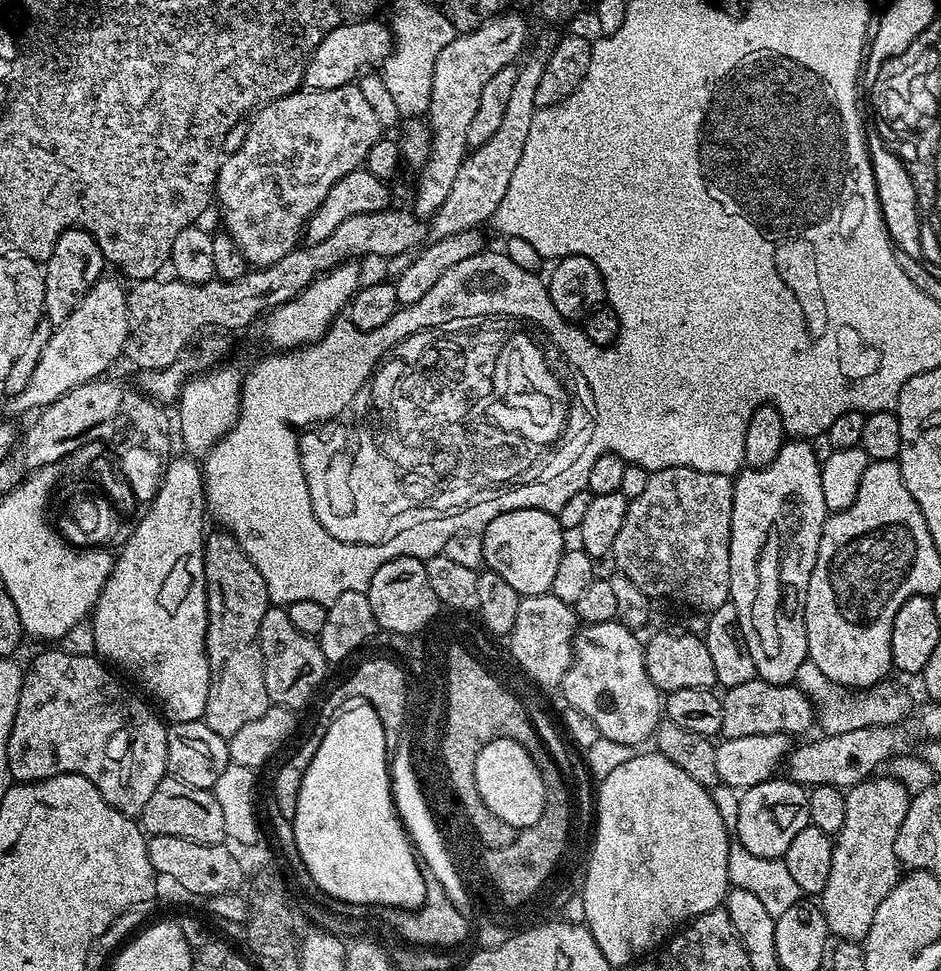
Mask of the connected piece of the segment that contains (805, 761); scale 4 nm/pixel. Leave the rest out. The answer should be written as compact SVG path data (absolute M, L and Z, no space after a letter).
M891 727L864 728L833 736L824 734L820 736L821 740L812 740L800 748L793 747L786 757L787 779L805 786L825 784L845 790L853 788L869 779L879 769L876 768L879 764L887 765L893 759L891 756L896 752L894 732Z

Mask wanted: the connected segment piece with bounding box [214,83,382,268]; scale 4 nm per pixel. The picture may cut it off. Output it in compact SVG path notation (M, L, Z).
M355 83L343 84L334 90L297 90L263 105L248 122L244 141L220 161L214 200L217 205L220 203L224 214L223 231L234 238L249 265L265 268L297 248L305 235L308 219L322 206L322 200L330 194L330 186L363 165L370 146L381 140L382 129L373 108Z

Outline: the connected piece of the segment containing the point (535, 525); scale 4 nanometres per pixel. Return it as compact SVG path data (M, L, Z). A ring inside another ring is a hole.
M533 508L503 512L483 528L482 535L484 538L484 562L487 571L499 574L507 584L514 586L514 590L518 590L520 596L551 592L554 573L558 571L558 558L562 558L566 547L566 541L564 541L566 530L560 524L557 513L534 510Z

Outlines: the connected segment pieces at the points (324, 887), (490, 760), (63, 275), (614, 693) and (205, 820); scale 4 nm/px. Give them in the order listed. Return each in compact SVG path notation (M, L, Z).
M367 710L355 712L344 716L335 726L330 726L328 740L322 741L322 746L314 754L310 766L306 770L306 778L302 778L302 790L298 794L298 806L296 817L290 822L290 831L296 839L295 848L301 855L302 862L310 874L310 878L316 883L317 889L325 896L332 896L336 900L345 900L347 904L371 904L383 906L385 909L400 908L399 910L416 910L423 905L426 886L424 885L424 872L418 859L408 833L404 831L404 823L400 815L396 813L396 805L392 803L392 782L390 779L390 749L386 744L386 734L382 728L382 722L378 716L371 716Z
M495 740L482 746L478 762L474 766L474 778L479 803L498 818L502 818L502 822L510 822L510 826L521 830L532 826L542 816L546 805L542 774L532 755L518 746L518 742Z
M67 228L54 242L54 250L43 265L44 316L54 326L59 326L74 314L82 298L105 275L106 261L96 239L85 228Z
M617 619L611 620L610 622L590 624L581 627L576 633L576 641L572 643L572 665L570 666L570 670L566 670L562 685L564 696L568 699L568 701L566 701L567 707L578 710L582 714L586 714L586 718L590 718L590 722L594 722L594 726L598 726L600 735L610 738L610 742L622 742L623 744L631 744L633 746L639 746L643 740L651 741L656 731L656 727L658 727L662 719L662 693L656 689L654 682L650 682L650 674L646 674L644 644L642 643L642 640L639 640L638 636L639 635L637 635L635 631L620 624Z
M165 775L162 782L158 782L150 802L142 810L138 817L138 823L148 836L169 836L170 838L186 838L190 842L202 842L203 844L223 844L226 840L226 821L222 818L222 806L218 806L218 798L210 788L198 786L186 786L177 776Z

